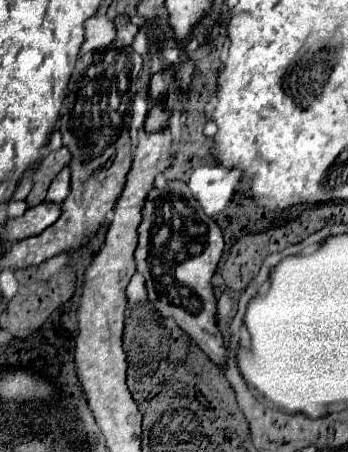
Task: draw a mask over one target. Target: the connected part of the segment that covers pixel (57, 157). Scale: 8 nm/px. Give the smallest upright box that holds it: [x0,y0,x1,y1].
[27,145,71,207]

